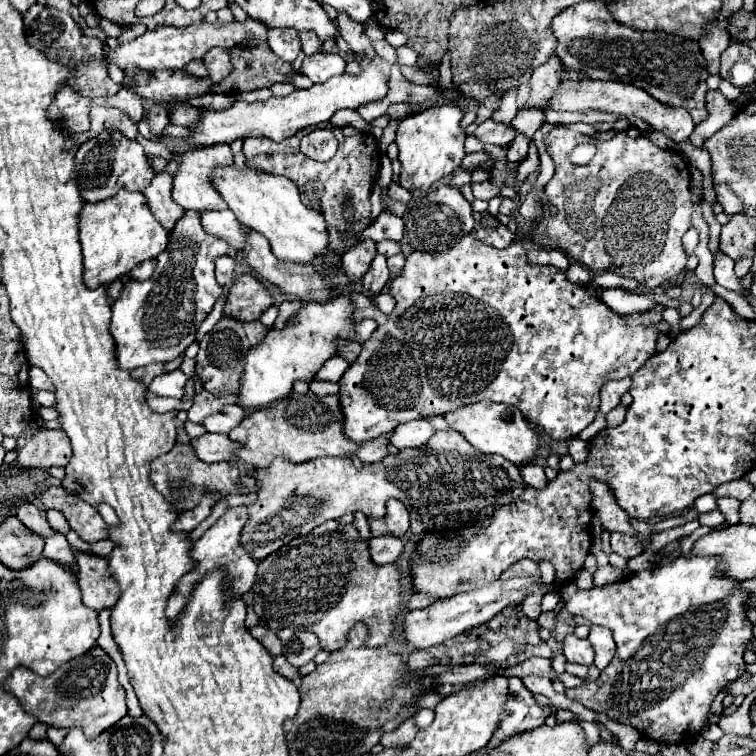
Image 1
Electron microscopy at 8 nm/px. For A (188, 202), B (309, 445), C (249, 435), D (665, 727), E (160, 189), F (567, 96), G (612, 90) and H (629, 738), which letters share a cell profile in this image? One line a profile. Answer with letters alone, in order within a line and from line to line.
A
B C
D
E
F G
H

